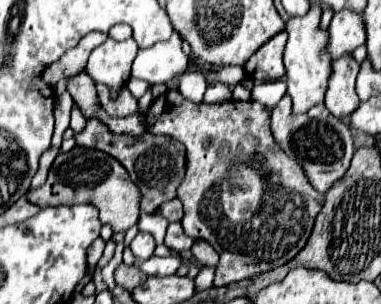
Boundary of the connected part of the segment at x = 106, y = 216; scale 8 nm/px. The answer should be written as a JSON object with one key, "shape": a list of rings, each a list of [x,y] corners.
{"shape":[[[73,147],[69,153],[59,153],[49,169],[47,181],[39,189],[31,189],[27,193],[29,203],[37,207],[51,207],[51,205],[77,205],[77,203],[91,203],[99,209],[101,225],[111,225],[113,233],[131,229],[139,219],[139,199],[141,193],[135,183],[129,179],[125,167],[107,157],[103,151],[87,149],[87,147]]]}

